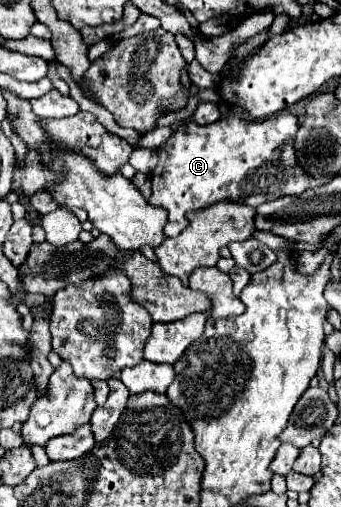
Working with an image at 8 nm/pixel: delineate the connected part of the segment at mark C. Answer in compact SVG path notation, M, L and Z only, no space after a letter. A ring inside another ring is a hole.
M278 113L262 121L244 121L240 117L224 117L210 125L198 125L190 121L186 127L178 127L170 141L158 149L160 167L152 173L150 203L168 209L168 223L164 227L166 237L176 237L186 227L186 213L204 209L218 201L240 201L250 207L258 207L266 201L274 201L284 195L300 195L306 189L314 189L324 179L312 179L300 171L294 155L292 141L298 131L298 119L292 113Z

